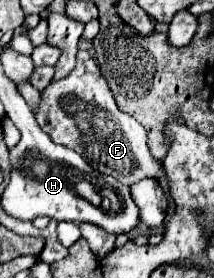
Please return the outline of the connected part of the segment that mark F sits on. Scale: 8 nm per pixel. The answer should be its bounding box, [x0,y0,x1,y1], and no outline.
[36,51,160,185]

